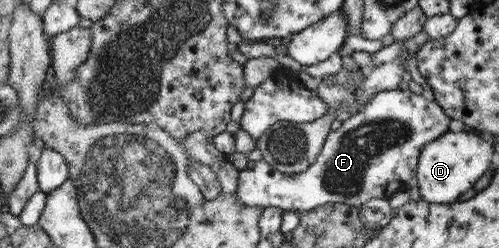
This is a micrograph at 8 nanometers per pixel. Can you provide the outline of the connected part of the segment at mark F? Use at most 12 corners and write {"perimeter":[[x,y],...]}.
{"perimeter":[[400,88],[329,130],[307,171],[240,171],[245,205],[300,214],[388,200],[447,133]]}

